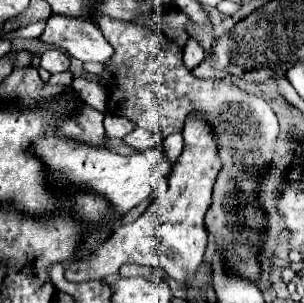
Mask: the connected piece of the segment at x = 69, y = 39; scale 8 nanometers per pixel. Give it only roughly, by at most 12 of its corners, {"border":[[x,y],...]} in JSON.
{"border":[[50,16],[38,40],[80,62],[114,48],[88,18]]}

